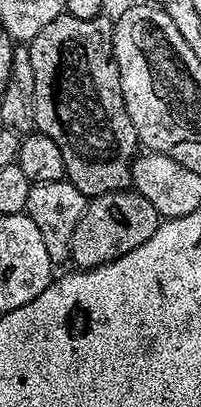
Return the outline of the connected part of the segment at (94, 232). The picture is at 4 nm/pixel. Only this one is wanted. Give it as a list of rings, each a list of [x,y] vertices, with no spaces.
[[[135,190],[91,197],[82,218],[78,218],[78,226],[74,226],[71,263],[83,270],[114,262],[122,258],[122,254],[130,254],[130,250],[146,243],[161,222],[158,210],[154,210],[154,206],[150,206],[150,202],[146,202],[146,198],[139,196]]]

